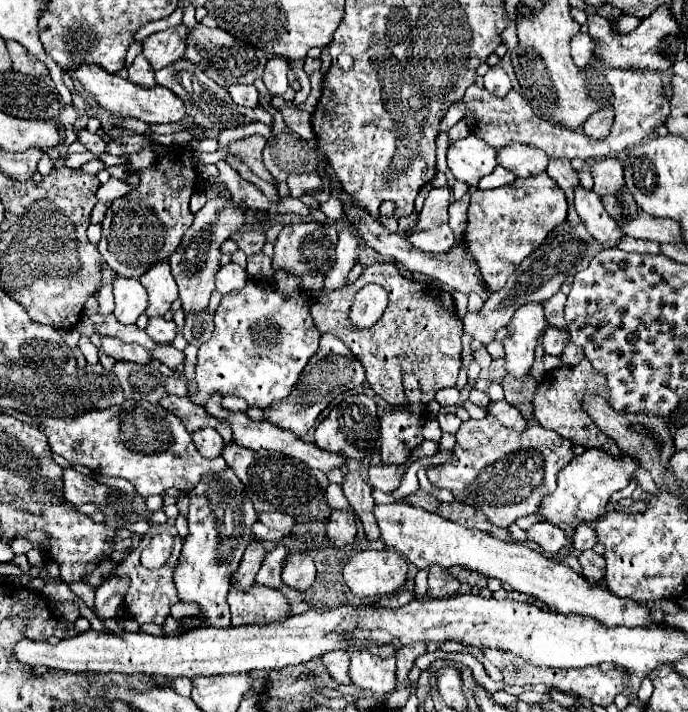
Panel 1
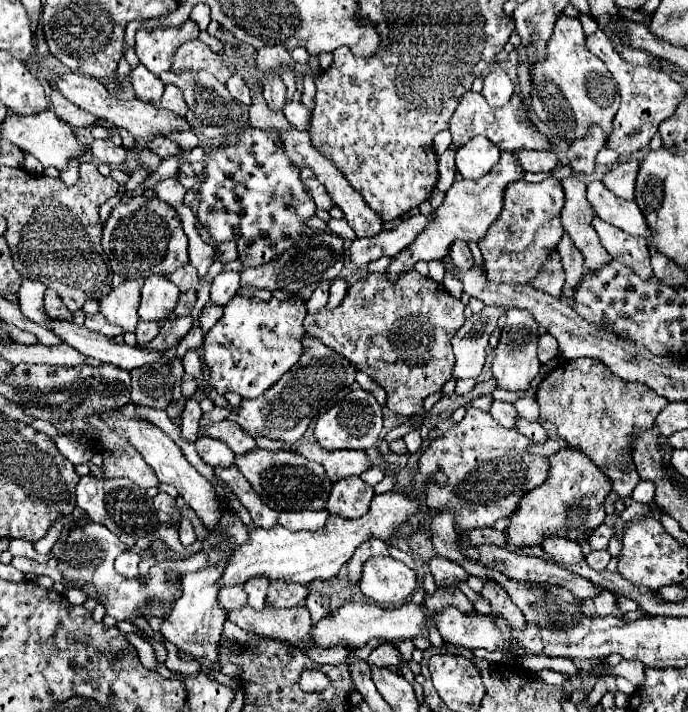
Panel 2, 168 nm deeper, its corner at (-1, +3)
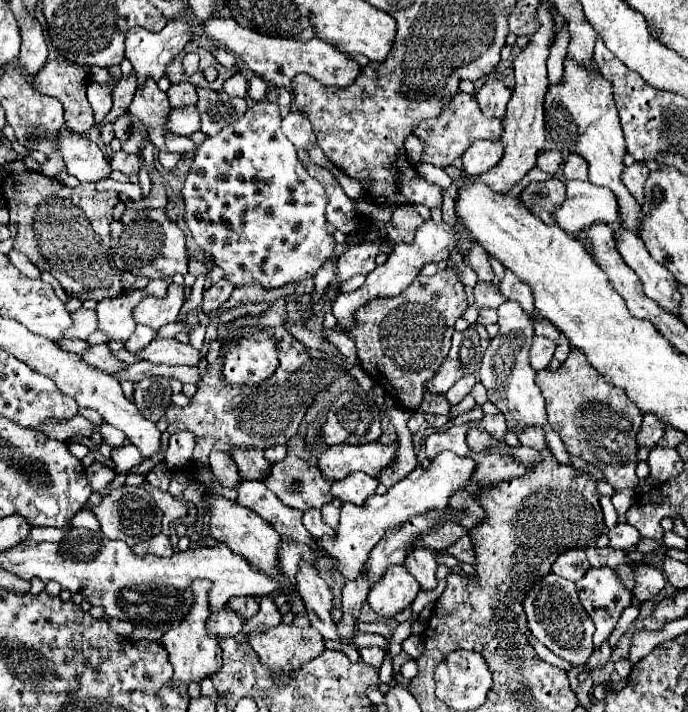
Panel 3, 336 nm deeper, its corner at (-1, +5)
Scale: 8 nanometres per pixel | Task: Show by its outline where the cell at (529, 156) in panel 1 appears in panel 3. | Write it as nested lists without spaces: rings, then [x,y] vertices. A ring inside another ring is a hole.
[[[543,151],[537,157],[537,167],[551,175],[555,175],[561,165],[563,165],[563,155],[559,151]]]

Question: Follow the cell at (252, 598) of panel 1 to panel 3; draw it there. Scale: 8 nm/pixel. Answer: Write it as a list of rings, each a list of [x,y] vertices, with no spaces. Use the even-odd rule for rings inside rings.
[[[279,623],[267,631],[261,631],[261,633],[249,633],[249,645],[257,651],[257,655],[261,657],[261,663],[267,665],[273,673],[281,673],[281,675],[275,675],[277,677],[277,683],[285,683],[287,677],[283,673],[287,671],[295,671],[301,663],[305,661],[311,661],[315,657],[319,657],[323,651],[325,651],[325,641],[323,637],[317,633],[317,629],[313,629],[311,625],[307,627],[297,627],[295,623]]]

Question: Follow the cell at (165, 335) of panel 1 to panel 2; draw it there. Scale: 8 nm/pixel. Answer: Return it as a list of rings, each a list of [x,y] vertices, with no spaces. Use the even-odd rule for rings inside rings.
[[[139,321],[139,323],[137,323],[137,329],[135,329],[137,345],[147,345],[147,343],[151,343],[157,335],[159,335],[157,323],[145,323],[145,321]]]

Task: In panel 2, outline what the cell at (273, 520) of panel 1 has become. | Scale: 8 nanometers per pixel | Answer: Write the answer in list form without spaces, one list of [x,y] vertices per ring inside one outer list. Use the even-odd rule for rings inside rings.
[[[297,511],[297,513],[281,513],[279,525],[291,531],[319,531],[325,527],[329,513],[327,511]]]

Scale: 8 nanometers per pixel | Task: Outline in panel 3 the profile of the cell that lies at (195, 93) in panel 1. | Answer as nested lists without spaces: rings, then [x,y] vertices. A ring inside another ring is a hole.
[[[197,87],[197,111],[201,115],[201,131],[209,137],[217,135],[223,125],[241,119],[247,111],[245,99],[231,97],[225,91],[211,91]]]

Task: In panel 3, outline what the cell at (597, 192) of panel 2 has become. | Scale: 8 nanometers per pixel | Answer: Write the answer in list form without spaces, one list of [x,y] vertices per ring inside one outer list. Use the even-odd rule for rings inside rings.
[[[567,181],[567,199],[555,211],[555,221],[561,229],[575,235],[593,221],[619,225],[619,203],[611,189],[597,187],[591,181]]]

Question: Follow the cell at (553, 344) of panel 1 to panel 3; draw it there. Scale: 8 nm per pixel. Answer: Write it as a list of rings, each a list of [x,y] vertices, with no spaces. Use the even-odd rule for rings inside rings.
[[[535,335],[533,337],[533,345],[531,345],[531,353],[529,353],[529,361],[533,365],[535,371],[541,371],[549,365],[549,361],[553,359],[553,353],[555,353],[555,341],[547,339],[547,337],[539,337]]]

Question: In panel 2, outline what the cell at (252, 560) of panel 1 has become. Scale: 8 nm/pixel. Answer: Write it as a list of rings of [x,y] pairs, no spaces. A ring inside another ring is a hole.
[[[235,585],[235,587],[221,587],[219,591],[219,599],[221,607],[225,607],[225,611],[235,611],[237,607],[245,607],[247,605],[247,593],[243,591],[243,585]]]

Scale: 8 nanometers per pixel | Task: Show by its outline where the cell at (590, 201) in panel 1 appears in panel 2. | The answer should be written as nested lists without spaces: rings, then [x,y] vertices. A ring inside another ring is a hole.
[[[601,219],[593,221],[595,231],[599,233],[599,239],[607,253],[617,259],[619,263],[633,267],[641,279],[653,279],[653,269],[649,261],[649,249],[647,249],[647,239],[641,235],[629,235]]]

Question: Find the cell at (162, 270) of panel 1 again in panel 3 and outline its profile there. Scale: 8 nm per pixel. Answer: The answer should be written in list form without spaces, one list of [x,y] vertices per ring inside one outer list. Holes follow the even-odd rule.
[[[169,283],[167,289],[167,297],[159,299],[159,297],[145,297],[135,309],[133,309],[133,317],[137,323],[143,323],[151,329],[159,329],[167,323],[173,323],[181,311],[181,305],[185,303],[185,295],[183,295],[183,285],[175,285]]]

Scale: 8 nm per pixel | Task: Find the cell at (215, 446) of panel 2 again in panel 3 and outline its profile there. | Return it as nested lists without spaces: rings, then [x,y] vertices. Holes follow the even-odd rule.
[[[213,451],[209,455],[209,467],[215,473],[215,477],[223,483],[223,487],[235,487],[239,481],[239,471],[235,461],[225,451]]]

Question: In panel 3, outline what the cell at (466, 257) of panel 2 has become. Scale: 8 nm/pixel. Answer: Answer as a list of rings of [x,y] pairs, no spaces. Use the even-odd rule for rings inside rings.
[[[475,245],[473,249],[467,251],[467,265],[479,275],[479,281],[491,281],[493,279],[493,269],[491,269],[487,253],[481,245]]]

